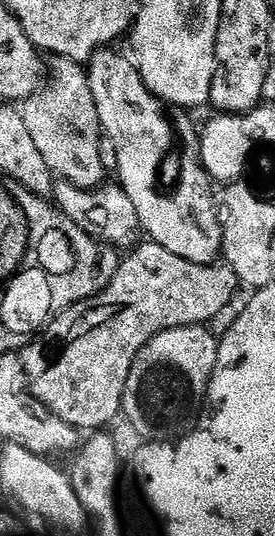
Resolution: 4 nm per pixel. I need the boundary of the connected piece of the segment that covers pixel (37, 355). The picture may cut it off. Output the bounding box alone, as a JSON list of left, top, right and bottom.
[21,242,240,430]

